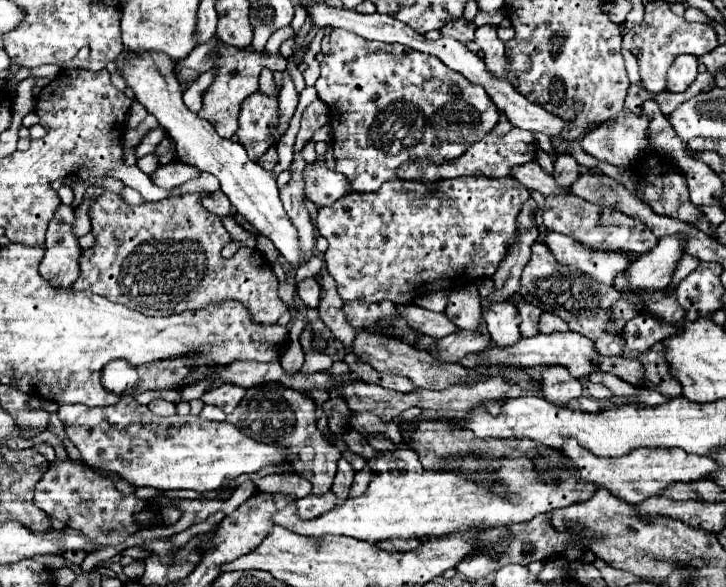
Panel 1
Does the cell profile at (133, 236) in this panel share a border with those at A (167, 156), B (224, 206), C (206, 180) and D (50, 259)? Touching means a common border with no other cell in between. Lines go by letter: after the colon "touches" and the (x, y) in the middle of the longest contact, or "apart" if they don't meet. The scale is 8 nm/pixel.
A: apart
B: touches (209, 209)
C: touches (191, 191)
D: touches (79, 269)

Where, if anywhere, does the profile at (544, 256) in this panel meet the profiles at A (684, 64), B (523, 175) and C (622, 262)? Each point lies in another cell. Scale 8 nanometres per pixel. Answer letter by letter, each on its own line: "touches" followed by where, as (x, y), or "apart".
A: apart
B: apart
C: touches (574, 268)

